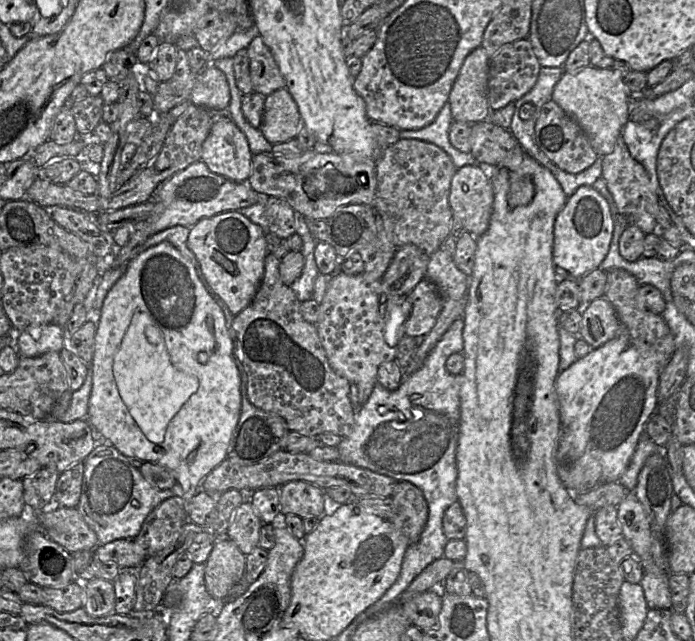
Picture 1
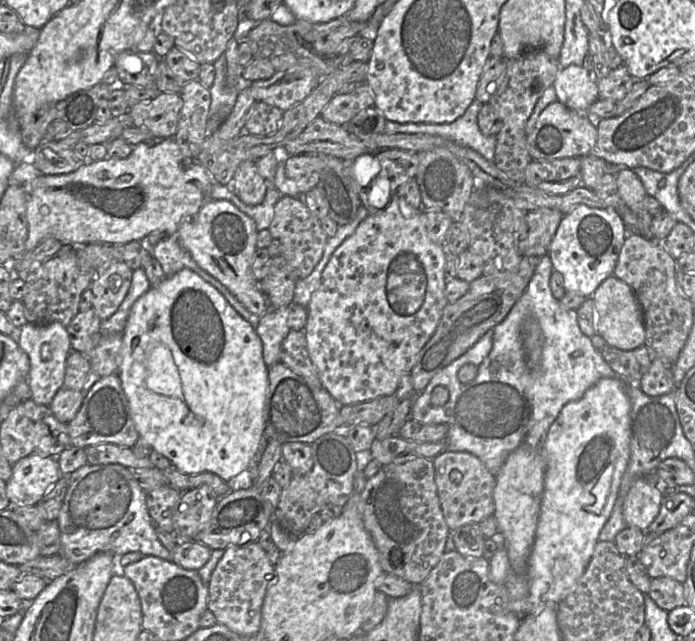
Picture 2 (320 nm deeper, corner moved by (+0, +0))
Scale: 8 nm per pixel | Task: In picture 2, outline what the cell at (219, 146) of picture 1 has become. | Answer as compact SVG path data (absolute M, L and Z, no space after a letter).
M245 161L236 169L230 187L245 204L257 205L264 200L268 183L259 174L255 161Z

